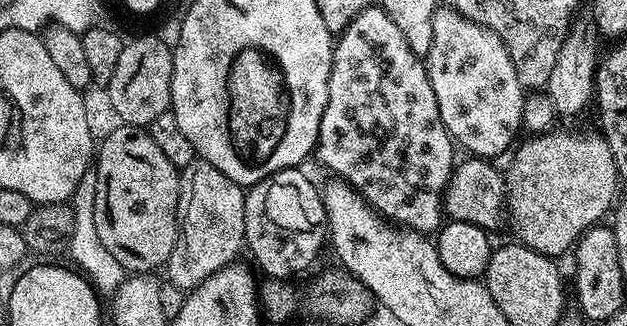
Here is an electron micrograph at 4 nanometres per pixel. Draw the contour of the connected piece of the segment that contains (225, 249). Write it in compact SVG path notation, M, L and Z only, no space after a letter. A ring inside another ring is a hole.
M196 158L189 165L185 165L179 172L179 236L177 245L165 265L166 282L177 285L184 293L189 293L201 281L213 277L223 267L229 267L240 258L239 250L245 247L243 234L245 233L245 201L247 196L240 184L234 183L217 165L209 165L209 161Z

